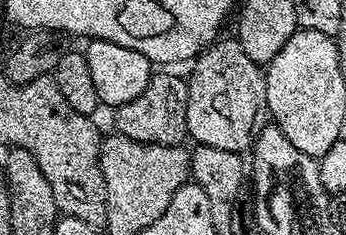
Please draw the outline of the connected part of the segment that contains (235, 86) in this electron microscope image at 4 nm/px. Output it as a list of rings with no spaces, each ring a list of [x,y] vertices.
[[[234,37],[225,38],[212,42],[190,67],[191,78],[186,79],[187,132],[192,143],[243,152],[254,143],[265,118],[267,76],[260,63],[245,56],[245,48]]]

